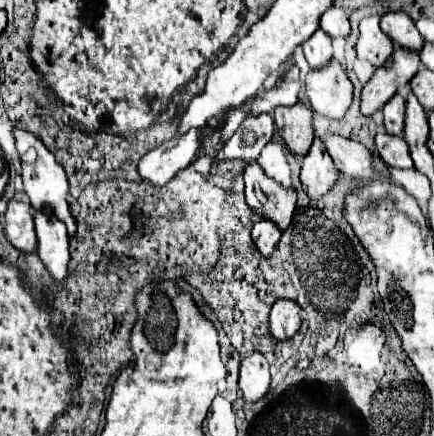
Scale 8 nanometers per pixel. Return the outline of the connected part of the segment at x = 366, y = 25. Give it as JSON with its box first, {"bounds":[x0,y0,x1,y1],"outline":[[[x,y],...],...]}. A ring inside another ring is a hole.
{"bounds":[356,16,394,66],"outline":[[[368,16],[360,22],[360,36],[356,44],[358,58],[366,58],[374,66],[382,66],[392,54],[394,46],[390,36],[380,30],[380,16]]]}

